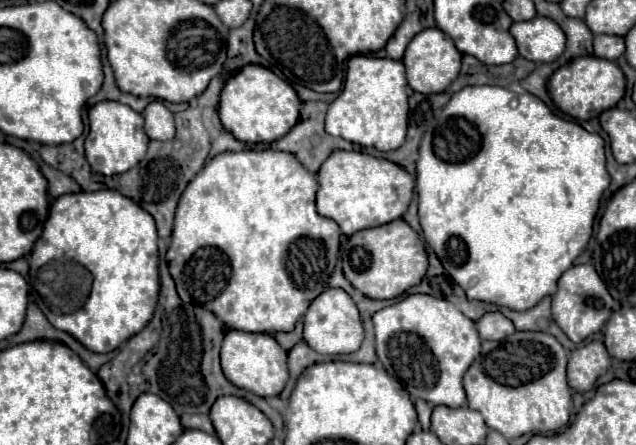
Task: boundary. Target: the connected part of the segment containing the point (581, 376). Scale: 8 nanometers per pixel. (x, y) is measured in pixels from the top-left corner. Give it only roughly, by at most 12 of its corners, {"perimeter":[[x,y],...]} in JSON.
{"perimeter":[[594,340],[572,350],[568,384],[586,392],[606,374],[610,356]]}

